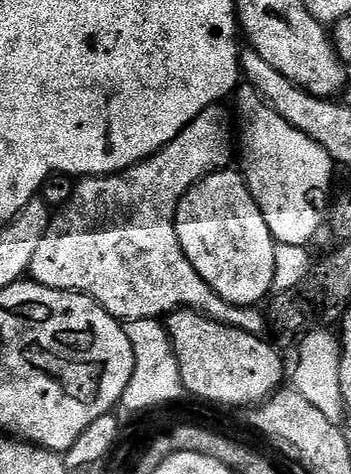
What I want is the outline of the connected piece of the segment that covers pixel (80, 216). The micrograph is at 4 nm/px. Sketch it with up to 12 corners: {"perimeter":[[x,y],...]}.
{"perimeter":[[206,107],[122,173],[79,178],[31,280],[121,323],[193,309],[263,334],[194,271],[180,200],[233,164]]}

